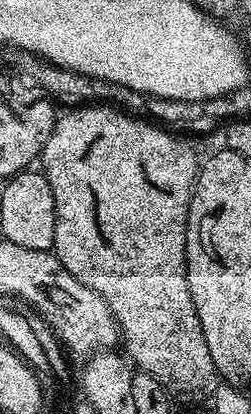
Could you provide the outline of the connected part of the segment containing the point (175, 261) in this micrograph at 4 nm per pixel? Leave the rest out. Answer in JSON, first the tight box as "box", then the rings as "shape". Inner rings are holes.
{"box":[39,104,219,395],"shape":[[[108,104],[95,106],[79,106],[62,113],[53,125],[51,136],[47,136],[47,144],[41,150],[39,159],[47,184],[51,184],[51,196],[55,196],[55,240],[52,253],[58,260],[87,288],[91,288],[111,308],[113,319],[117,322],[120,341],[125,342],[123,354],[140,373],[155,376],[165,389],[177,394],[212,395],[219,385],[219,375],[211,360],[211,352],[207,348],[207,340],[203,340],[203,328],[199,324],[199,316],[195,312],[195,304],[191,300],[191,288],[187,284],[187,260],[185,259],[185,241],[187,240],[187,220],[189,205],[193,199],[193,185],[197,182],[199,155],[192,145],[172,138],[168,129],[154,124],[141,116],[126,114],[120,108]]]}

